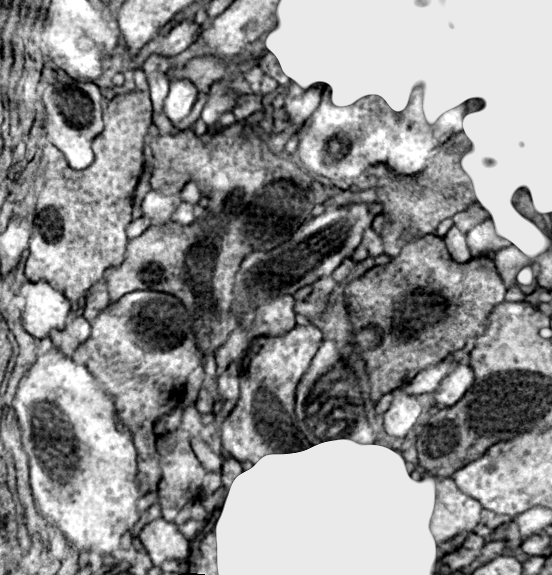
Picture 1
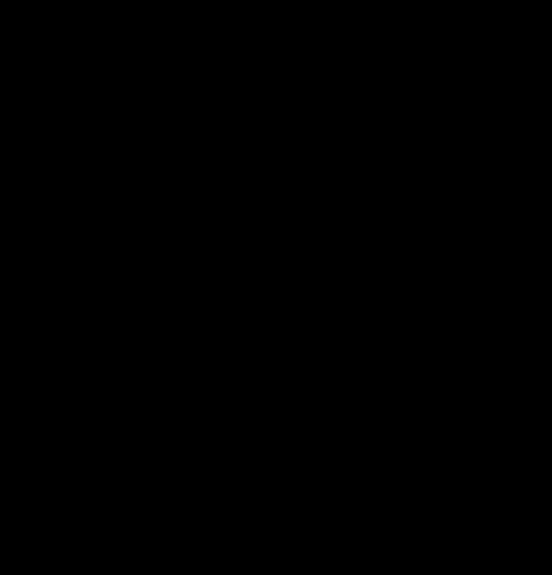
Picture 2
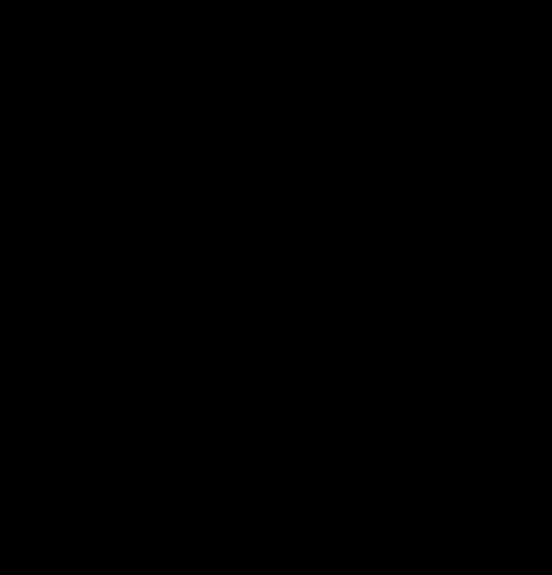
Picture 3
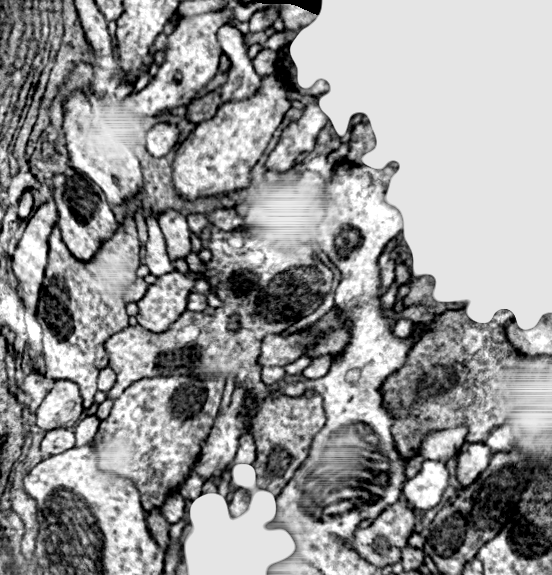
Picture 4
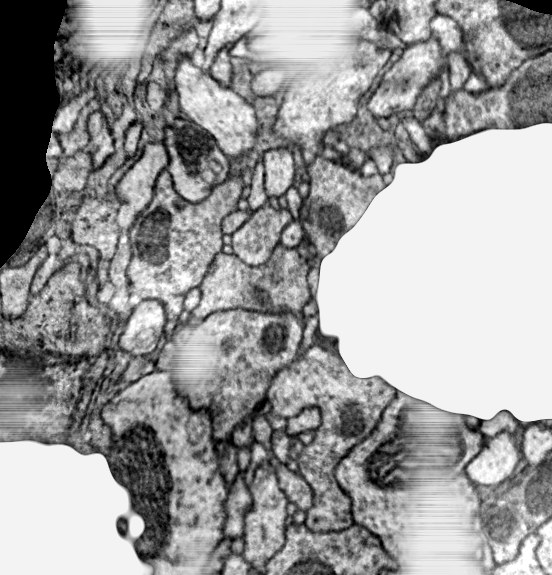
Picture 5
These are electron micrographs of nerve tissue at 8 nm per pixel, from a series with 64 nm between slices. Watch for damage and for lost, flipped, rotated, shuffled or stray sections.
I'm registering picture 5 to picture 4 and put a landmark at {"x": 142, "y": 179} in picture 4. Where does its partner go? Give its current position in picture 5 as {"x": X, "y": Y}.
{"x": 249, "y": 117}

